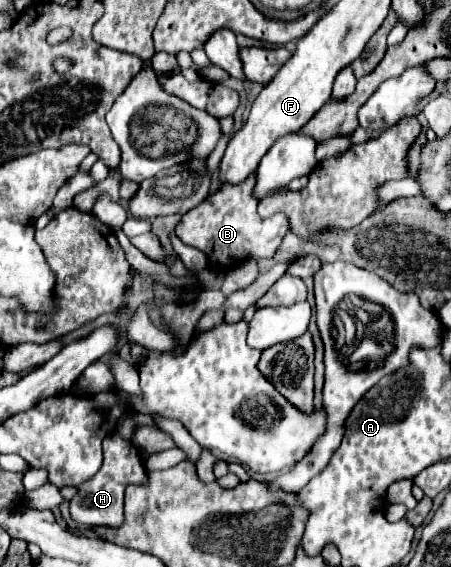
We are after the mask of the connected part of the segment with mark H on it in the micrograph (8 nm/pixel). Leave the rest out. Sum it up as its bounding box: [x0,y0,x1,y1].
[70,436,148,526]

